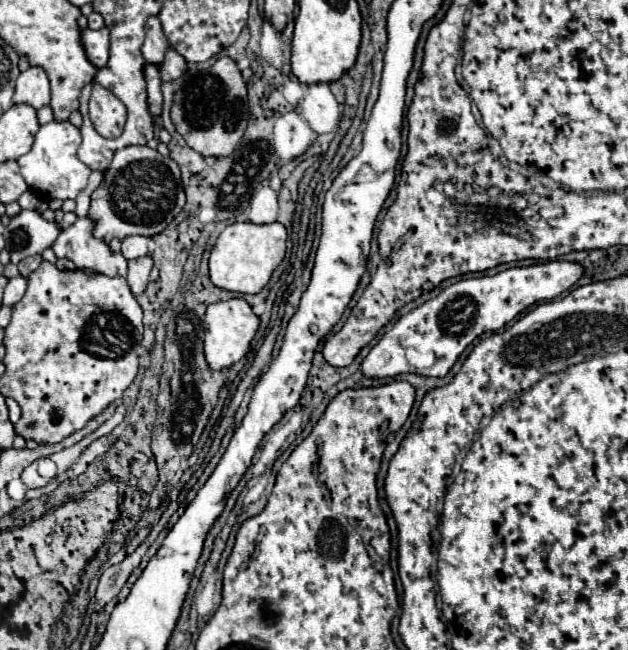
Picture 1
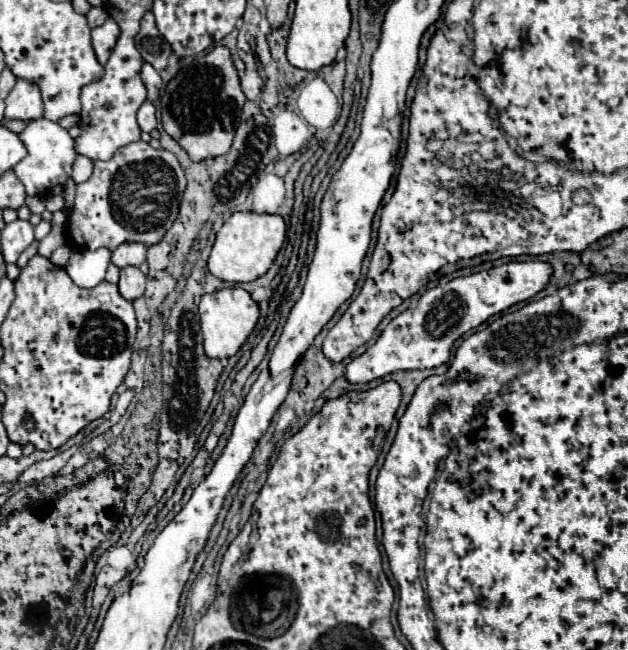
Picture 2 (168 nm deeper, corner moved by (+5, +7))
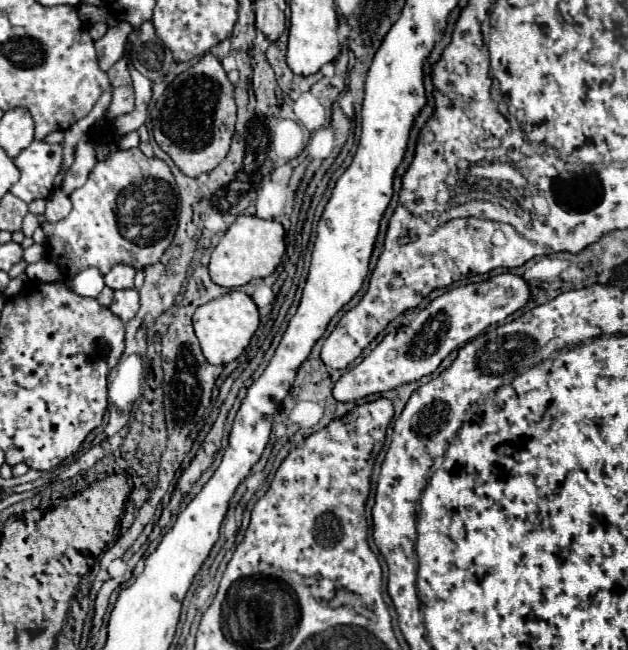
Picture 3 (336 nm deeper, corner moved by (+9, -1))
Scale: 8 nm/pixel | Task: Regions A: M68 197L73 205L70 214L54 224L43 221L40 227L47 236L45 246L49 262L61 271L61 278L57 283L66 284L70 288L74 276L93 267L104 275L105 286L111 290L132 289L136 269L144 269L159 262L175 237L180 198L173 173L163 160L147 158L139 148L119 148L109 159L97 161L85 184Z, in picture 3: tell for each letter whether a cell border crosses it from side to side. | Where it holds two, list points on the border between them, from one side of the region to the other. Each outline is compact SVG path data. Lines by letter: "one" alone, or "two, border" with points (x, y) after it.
A: two, border (136, 268), (125, 263), (117, 263), (104, 275)

